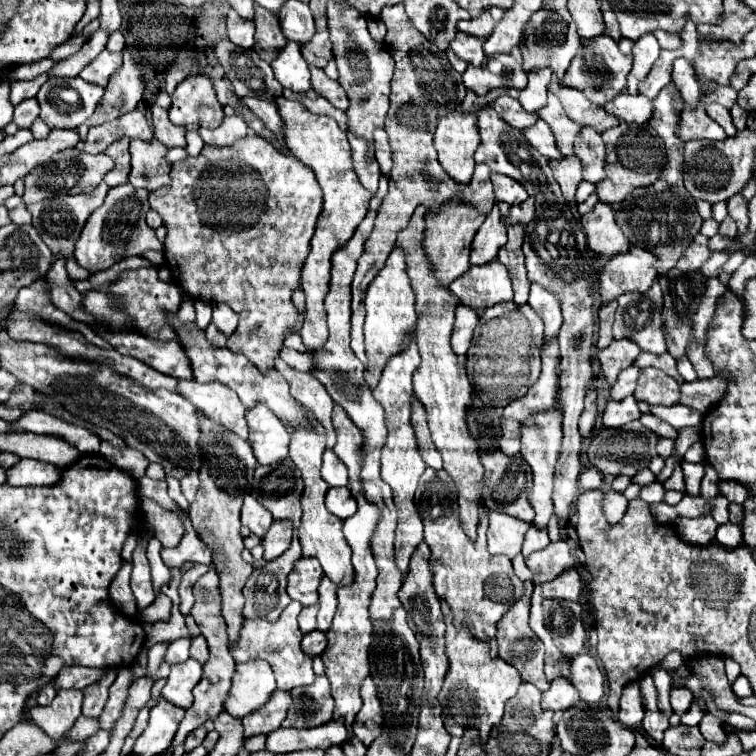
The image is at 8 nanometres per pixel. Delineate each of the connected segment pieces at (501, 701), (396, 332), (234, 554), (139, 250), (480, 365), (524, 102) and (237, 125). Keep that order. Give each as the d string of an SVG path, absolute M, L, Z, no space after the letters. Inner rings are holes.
M447 623L445 639L447 639L447 657L451 663L451 669L445 677L445 685L439 693L445 729L453 737L463 735L463 731L467 727L477 729L479 737L483 739L483 745L485 745L485 741L489 739L489 731L501 723L505 703L511 697L515 697L519 685L523 683L521 675L513 665L509 665L501 659L491 659L489 645L471 639L469 633L465 633L463 629L449 627L449 623Z
M395 247L383 267L383 271L375 277L369 285L365 295L365 353L367 353L367 367L365 367L365 381L373 389L383 373L385 363L403 351L411 341L411 333L415 327L415 311L413 311L413 291L409 287L409 277L405 271L405 253L401 247Z
M201 413L199 417L201 433L199 433L199 449L201 449L201 469L199 469L199 479L203 483L203 489L207 493L199 493L195 501L191 503L191 523L197 535L207 543L207 547L213 551L213 567L217 567L217 573L221 575L221 595L223 595L223 617L227 621L227 633L229 633L229 643L237 643L239 631L243 627L243 585L247 583L253 567L243 561L241 551L243 551L243 539L239 535L239 511L243 505L243 497L251 491L251 479L253 471L257 467L257 459L253 457L253 449L249 441L241 439L233 431L225 429L223 425L211 421L207 415ZM215 511L225 511L225 515L217 515Z
M131 183L117 185L109 189L105 203L93 211L93 215L87 219L81 237L75 247L75 259L81 267L87 271L103 271L109 269L113 263L133 257L133 255L143 255L145 251L163 251L163 243L155 237L155 231L145 223L145 213L149 211L149 201L147 201L147 191L131 187Z
M507 301L497 303L479 313L473 343L467 351L467 377L473 391L483 399L483 403L493 407L505 407L509 401L523 397L531 387L527 383L527 377L533 371L533 363L537 363L535 365L537 371L533 371L535 381L541 373L541 357L539 357L541 345L543 345L543 323L541 319L537 319L537 313L533 313L531 307L525 305L517 307L513 301Z
M537 69L529 73L529 83L523 91L519 91L519 103L525 111L535 113L547 103L547 85L553 79L549 69Z
M233 115L233 117L225 117L217 129L199 127L197 133L207 145L233 145L237 139L247 135L247 123L243 121L243 117Z

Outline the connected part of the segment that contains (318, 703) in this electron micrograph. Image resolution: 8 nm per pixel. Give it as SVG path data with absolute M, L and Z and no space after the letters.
M325 675L317 677L315 683L307 687L291 689L291 705L283 727L319 727L331 721L333 715L333 697L331 687Z

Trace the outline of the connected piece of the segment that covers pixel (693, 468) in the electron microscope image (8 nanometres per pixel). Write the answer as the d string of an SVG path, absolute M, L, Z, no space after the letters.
M683 461L683 473L685 473L685 487L689 495L699 495L699 485L705 475L703 463L687 463Z

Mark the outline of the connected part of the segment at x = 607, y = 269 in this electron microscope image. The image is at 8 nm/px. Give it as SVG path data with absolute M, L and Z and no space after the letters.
M631 247L625 255L617 255L603 265L597 277L601 301L615 301L629 291L647 293L655 279L657 271L653 271L653 255L645 249Z

